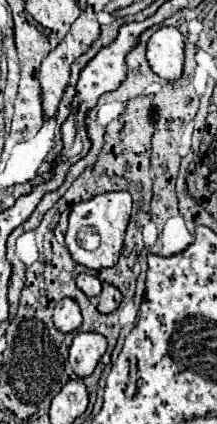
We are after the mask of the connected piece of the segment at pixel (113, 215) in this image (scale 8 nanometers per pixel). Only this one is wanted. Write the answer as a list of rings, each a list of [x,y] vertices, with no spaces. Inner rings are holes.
[[[105,192],[105,194],[99,194],[91,200],[87,200],[87,202],[73,204],[71,214],[69,214],[69,228],[67,228],[67,234],[65,234],[65,244],[67,244],[67,250],[71,252],[73,260],[81,266],[95,268],[95,270],[115,266],[119,252],[123,248],[123,234],[125,234],[129,216],[131,216],[131,206],[133,206],[133,200],[131,200],[129,192]],[[81,226],[93,226],[99,234],[99,246],[91,252],[83,250],[77,244],[77,232],[79,232]]]

